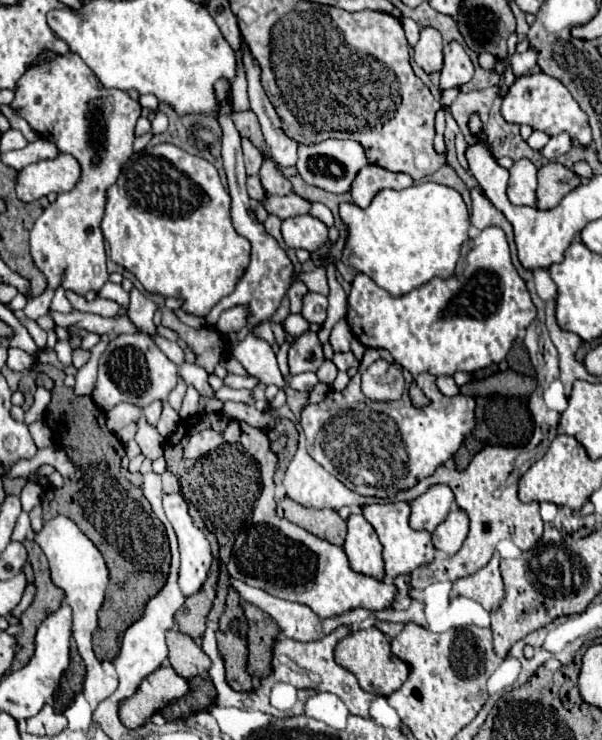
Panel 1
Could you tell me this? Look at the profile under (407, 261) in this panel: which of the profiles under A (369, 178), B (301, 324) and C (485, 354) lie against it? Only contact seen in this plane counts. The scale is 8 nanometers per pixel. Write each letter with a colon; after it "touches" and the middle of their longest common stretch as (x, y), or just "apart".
A: touches (378, 192)
B: apart
C: touches (413, 289)

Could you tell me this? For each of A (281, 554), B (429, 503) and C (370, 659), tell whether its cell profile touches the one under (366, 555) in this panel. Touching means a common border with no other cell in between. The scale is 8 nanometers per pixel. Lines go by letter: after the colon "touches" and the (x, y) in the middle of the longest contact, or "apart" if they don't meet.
A: touches (357, 571)
B: apart
C: apart

